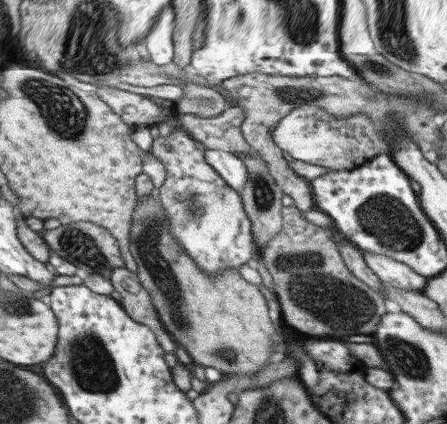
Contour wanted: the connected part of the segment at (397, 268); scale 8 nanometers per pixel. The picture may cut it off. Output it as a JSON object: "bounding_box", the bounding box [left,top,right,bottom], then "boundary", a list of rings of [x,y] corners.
{"bounding_box":[363,253,426,292],"boundary":[[[363,253],[364,264],[371,269],[371,272],[384,284],[391,284],[393,288],[399,290],[411,290],[411,292],[421,292],[425,286],[426,278],[415,274],[413,270],[392,260],[387,256]]]}

